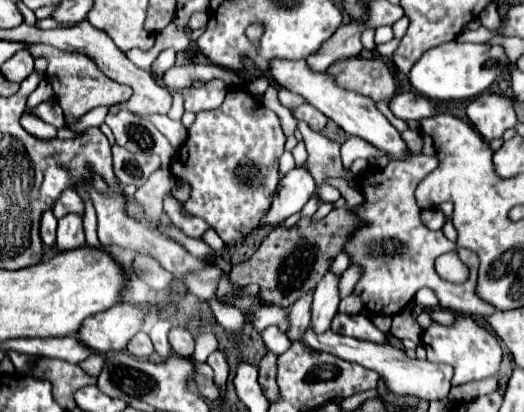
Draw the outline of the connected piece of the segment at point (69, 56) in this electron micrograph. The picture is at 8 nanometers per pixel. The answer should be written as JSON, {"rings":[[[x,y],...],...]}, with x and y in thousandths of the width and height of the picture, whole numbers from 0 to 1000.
{"rings":[[[59,112],[55,126],[63,136],[90,136],[94,146],[94,165],[90,165],[90,194],[97,199],[101,209],[101,223],[105,223],[105,238],[113,248],[113,257],[120,262],[120,277],[124,277],[124,296],[132,306],[139,306],[158,277],[166,277],[174,262],[185,262],[185,257],[216,257],[216,252],[227,252],[227,248],[242,248],[254,228],[254,218],[246,209],[235,209],[235,204],[223,204],[216,194],[208,194],[181,155],[174,141],[158,136],[158,131],[147,131],[147,126],[120,126],[120,121],[109,121],[109,117],[97,117],[97,112]]]}

